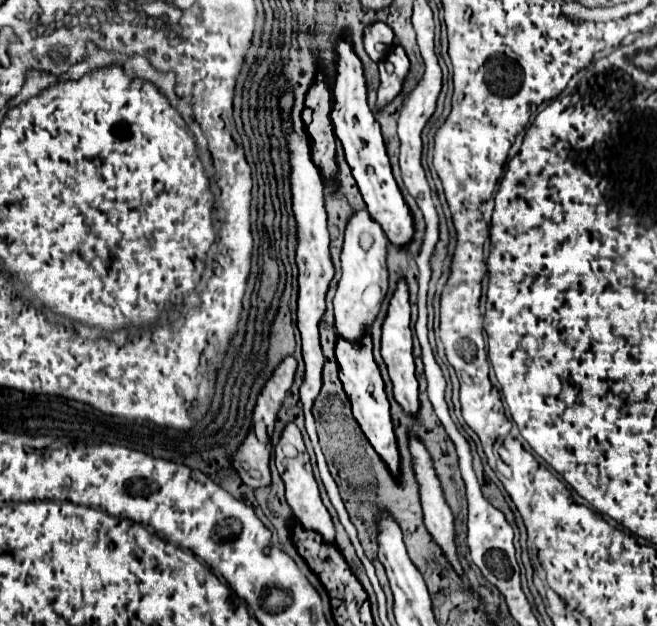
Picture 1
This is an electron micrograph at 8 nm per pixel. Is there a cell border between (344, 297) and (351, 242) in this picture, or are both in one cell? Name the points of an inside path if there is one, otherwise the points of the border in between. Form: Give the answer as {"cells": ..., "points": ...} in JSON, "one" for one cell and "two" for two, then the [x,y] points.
{"cells":"one","points":[[351,270]]}

